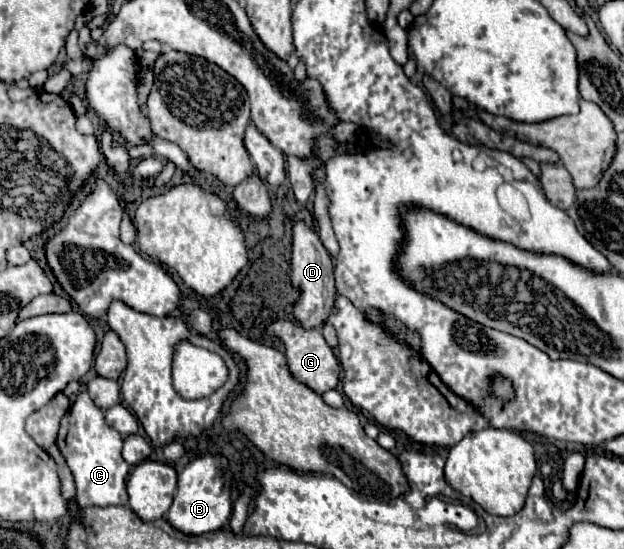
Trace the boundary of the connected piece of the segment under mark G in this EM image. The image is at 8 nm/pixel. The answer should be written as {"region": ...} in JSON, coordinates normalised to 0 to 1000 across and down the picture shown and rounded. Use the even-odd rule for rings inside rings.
{"region":[[[442,583],[429,597],[439,612],[446,612],[455,623],[465,681],[481,699],[494,703],[506,718],[519,718],[519,714],[535,710],[542,703],[542,681],[545,681],[542,652],[535,648],[532,634],[522,627],[519,612],[510,601],[484,601],[484,594],[478,594],[478,587],[471,587],[471,583]]]}

